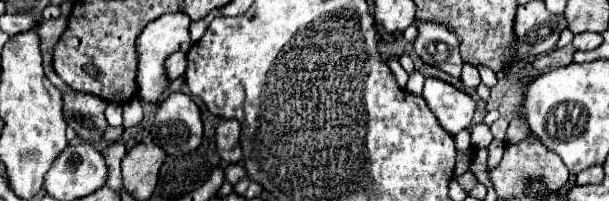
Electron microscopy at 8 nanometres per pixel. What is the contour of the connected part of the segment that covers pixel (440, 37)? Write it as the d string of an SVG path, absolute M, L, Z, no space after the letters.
M416 21L418 39L414 43L416 55L430 67L438 67L440 71L460 77L462 71L462 57L458 51L458 39L450 33L444 25L436 23L422 23Z

